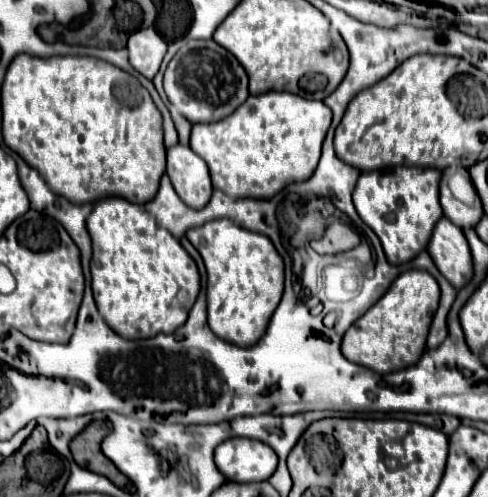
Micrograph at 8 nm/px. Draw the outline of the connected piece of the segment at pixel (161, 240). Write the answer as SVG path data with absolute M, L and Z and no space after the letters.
M118 197L96 203L92 215L88 217L88 231L94 249L90 263L92 293L100 315L106 319L114 333L126 339L146 339L158 333L172 333L182 323L186 323L190 307L200 293L200 273L194 259L186 255L184 247L178 243L176 237L172 237L170 231L158 227L154 217L150 217L144 207Z

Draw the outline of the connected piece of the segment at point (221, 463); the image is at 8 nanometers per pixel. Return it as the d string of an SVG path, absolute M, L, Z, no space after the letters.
M234 437L216 447L216 467L228 481L266 481L276 471L278 457L262 441Z

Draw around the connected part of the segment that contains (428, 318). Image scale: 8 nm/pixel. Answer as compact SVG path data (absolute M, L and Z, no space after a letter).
M418 269L402 273L386 295L350 327L346 335L346 343L350 343L350 359L380 375L418 363L426 349L426 331L438 309L438 299L440 287L430 273Z

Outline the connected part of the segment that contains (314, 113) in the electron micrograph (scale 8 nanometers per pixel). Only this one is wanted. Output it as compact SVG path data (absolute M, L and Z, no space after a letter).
M270 91L250 97L244 105L240 105L232 115L228 115L222 121L194 125L190 147L198 157L206 161L214 189L220 189L224 195L230 195L232 199L270 199L276 193L280 193L286 185L294 181L304 181L314 173L330 123L332 111L322 101L310 101L292 93Z

